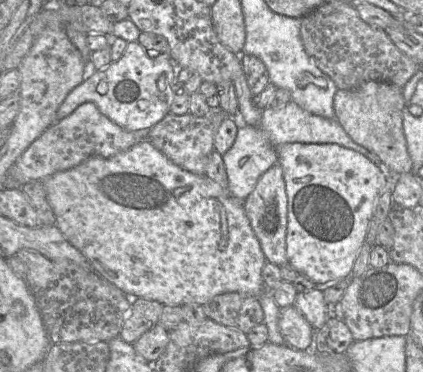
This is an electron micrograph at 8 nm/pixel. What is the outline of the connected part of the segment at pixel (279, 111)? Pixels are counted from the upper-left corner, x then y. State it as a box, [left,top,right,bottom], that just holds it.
[222,101,390,202]

